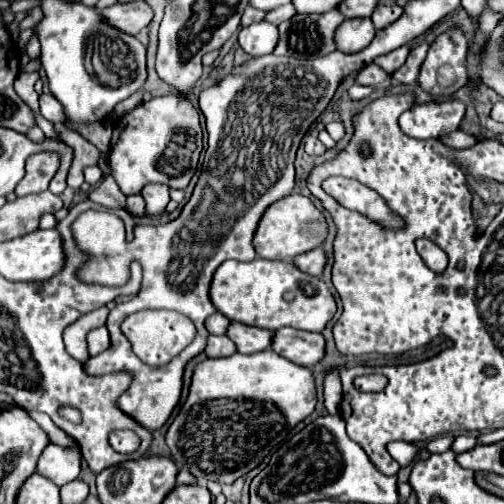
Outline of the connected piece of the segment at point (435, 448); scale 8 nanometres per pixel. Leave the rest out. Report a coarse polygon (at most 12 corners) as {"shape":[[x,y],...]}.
{"shape":[[435,438],[427,444],[429,454],[451,448],[453,438]]}

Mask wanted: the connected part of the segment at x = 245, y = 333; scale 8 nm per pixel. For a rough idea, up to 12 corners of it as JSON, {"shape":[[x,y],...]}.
{"shape":[[231,322],[227,336],[237,352],[255,354],[267,350],[271,330]]}

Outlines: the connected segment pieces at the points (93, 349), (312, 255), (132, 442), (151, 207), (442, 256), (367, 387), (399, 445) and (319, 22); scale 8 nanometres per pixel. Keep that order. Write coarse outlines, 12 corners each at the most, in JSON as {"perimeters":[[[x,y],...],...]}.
{"perimeters":[[[105,326],[87,334],[89,356],[109,348],[109,332]],[[321,248],[303,252],[293,264],[311,276],[319,276],[325,266]],[[115,430],[111,446],[121,454],[135,452],[139,437],[131,430]],[[147,184],[141,196],[147,214],[161,214],[169,202],[165,184]],[[427,238],[417,240],[417,252],[429,270],[447,268],[447,254]],[[381,374],[355,378],[355,388],[363,392],[379,392],[387,385]],[[391,442],[391,458],[401,468],[413,464],[421,450],[411,442]],[[337,10],[279,24],[275,56],[313,60],[335,50]]]}

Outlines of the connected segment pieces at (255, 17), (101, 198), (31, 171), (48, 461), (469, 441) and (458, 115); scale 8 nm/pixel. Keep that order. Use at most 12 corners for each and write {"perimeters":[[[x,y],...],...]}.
{"perimeters":[[[249,6],[243,12],[241,26],[263,20],[263,12]],[[112,176],[89,194],[109,209],[124,208],[126,196]],[[37,152],[27,158],[27,174],[17,196],[49,190],[59,170],[57,152]],[[49,444],[37,472],[63,486],[79,476],[81,454]],[[462,435],[455,438],[452,450],[456,454],[472,449],[477,438]],[[459,100],[417,104],[399,118],[411,138],[441,138],[459,130]]]}

